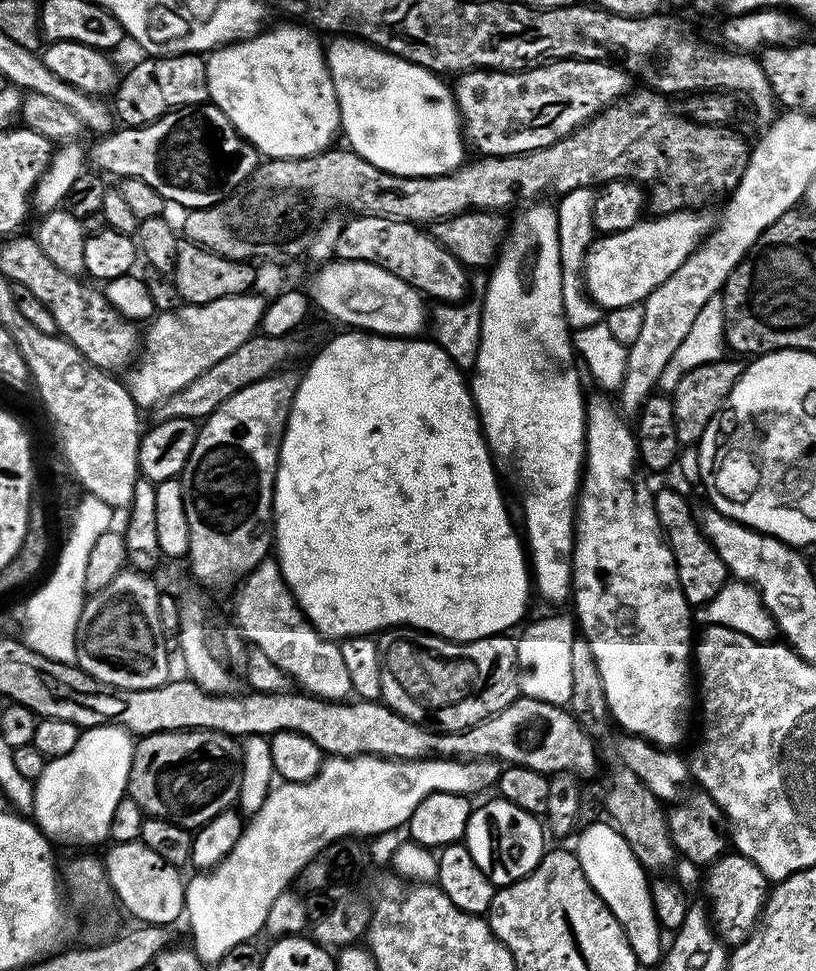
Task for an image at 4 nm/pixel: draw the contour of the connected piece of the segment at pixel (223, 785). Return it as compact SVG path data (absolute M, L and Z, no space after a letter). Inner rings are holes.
M190 730L186 734L186 740L188 760L162 760L147 747L137 747L140 760L148 760L152 768L130 773L127 795L149 817L161 816L164 820L181 824L176 825L181 829L190 827L189 829L195 830L218 814L229 811L239 801L244 749L237 737L214 730ZM207 744L220 744L220 768L214 761L208 760Z

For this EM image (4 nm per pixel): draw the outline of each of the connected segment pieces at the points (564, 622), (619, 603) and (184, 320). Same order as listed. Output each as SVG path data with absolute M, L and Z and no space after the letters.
M548 616L545 620L536 620L528 628L514 648L516 668L520 671L520 696L529 696L542 702L570 705L570 694L574 690L570 671L570 650L574 639L574 624L564 616Z
M586 440L586 459L582 465L582 483L578 493L578 531L574 536L572 555L572 591L570 593L571 603L576 603L575 623L582 631L583 639L590 646L590 654L594 654L594 662L598 664L598 674L602 674L602 686L606 694L608 711L611 719L616 720L625 729L625 733L631 734L639 739L648 741L665 750L677 747L676 743L684 736L688 724L688 672L690 676L690 661L694 656L694 635L692 636L692 616L688 600L680 588L680 579L676 573L676 563L672 557L672 549L668 546L664 530L660 526L660 520L656 516L654 507L654 496L642 481L636 477L638 460L624 460L624 468L616 468L612 464L616 456L604 456L604 452L596 452L596 440Z
M255 291L243 292L230 298L214 298L214 302L205 304L181 303L180 308L161 311L147 325L149 328L148 332L146 328L142 340L142 351L134 366L126 372L128 392L134 398L136 407L141 410L155 409L157 404L170 398L170 394L194 382L202 370L210 370L214 362L222 362L226 354L238 350L242 342L257 335L266 300L256 295Z

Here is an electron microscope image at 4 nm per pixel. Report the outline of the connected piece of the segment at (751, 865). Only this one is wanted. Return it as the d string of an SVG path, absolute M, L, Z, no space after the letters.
M739 854L721 856L719 860L710 865L707 872L704 892L708 895L707 903L710 905L712 926L725 945L738 945L756 927L764 911L764 902L768 898L770 882L762 874L762 870L758 870L754 861Z

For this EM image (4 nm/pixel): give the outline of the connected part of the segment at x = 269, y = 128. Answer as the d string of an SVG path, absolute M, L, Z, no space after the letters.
M296 22L284 23L288 24L280 24L277 28L265 27L247 40L225 44L207 53L204 61L208 100L215 108L222 110L226 118L230 118L236 133L249 146L269 160L316 156L333 147L335 140L332 139L340 132L338 94L334 94L334 82L330 78L322 44L316 41L317 33L307 27L299 28Z

